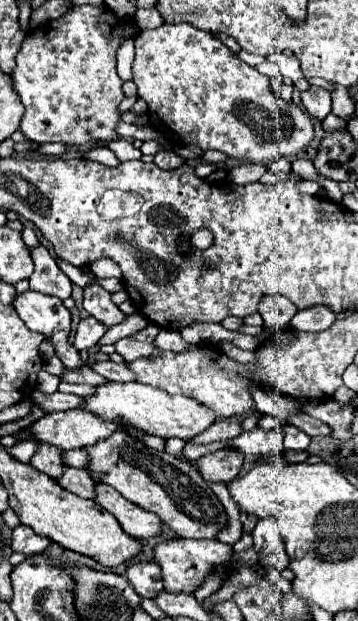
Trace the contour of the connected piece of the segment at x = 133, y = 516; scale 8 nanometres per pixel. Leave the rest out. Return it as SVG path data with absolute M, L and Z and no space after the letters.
M96 484L94 502L108 510L122 526L122 530L134 538L150 538L160 534L160 520L142 510L140 506L128 502L122 494L118 494L112 486Z

